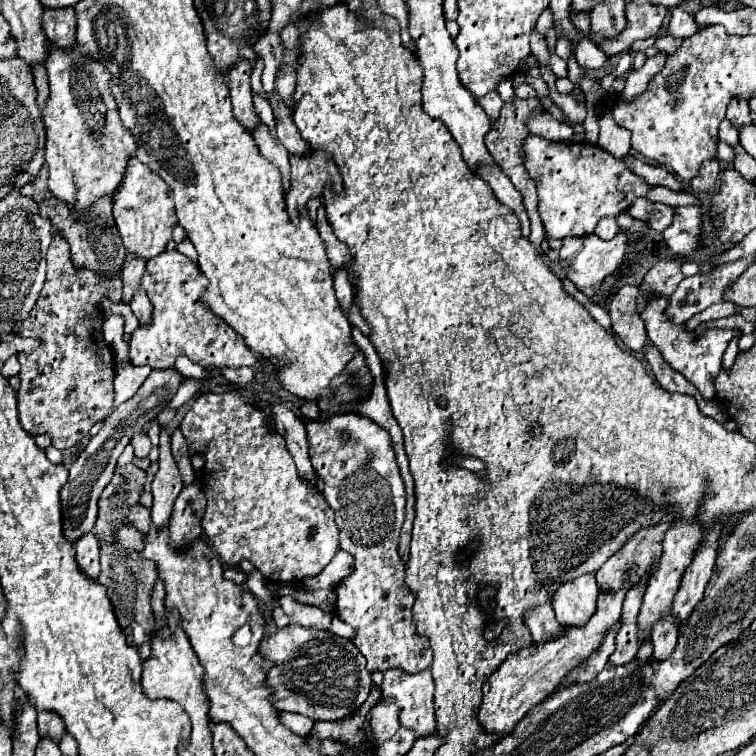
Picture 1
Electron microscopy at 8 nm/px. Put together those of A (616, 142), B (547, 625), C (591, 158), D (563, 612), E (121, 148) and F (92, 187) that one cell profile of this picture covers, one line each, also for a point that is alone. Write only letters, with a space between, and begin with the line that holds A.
A
B
C
D
E F

